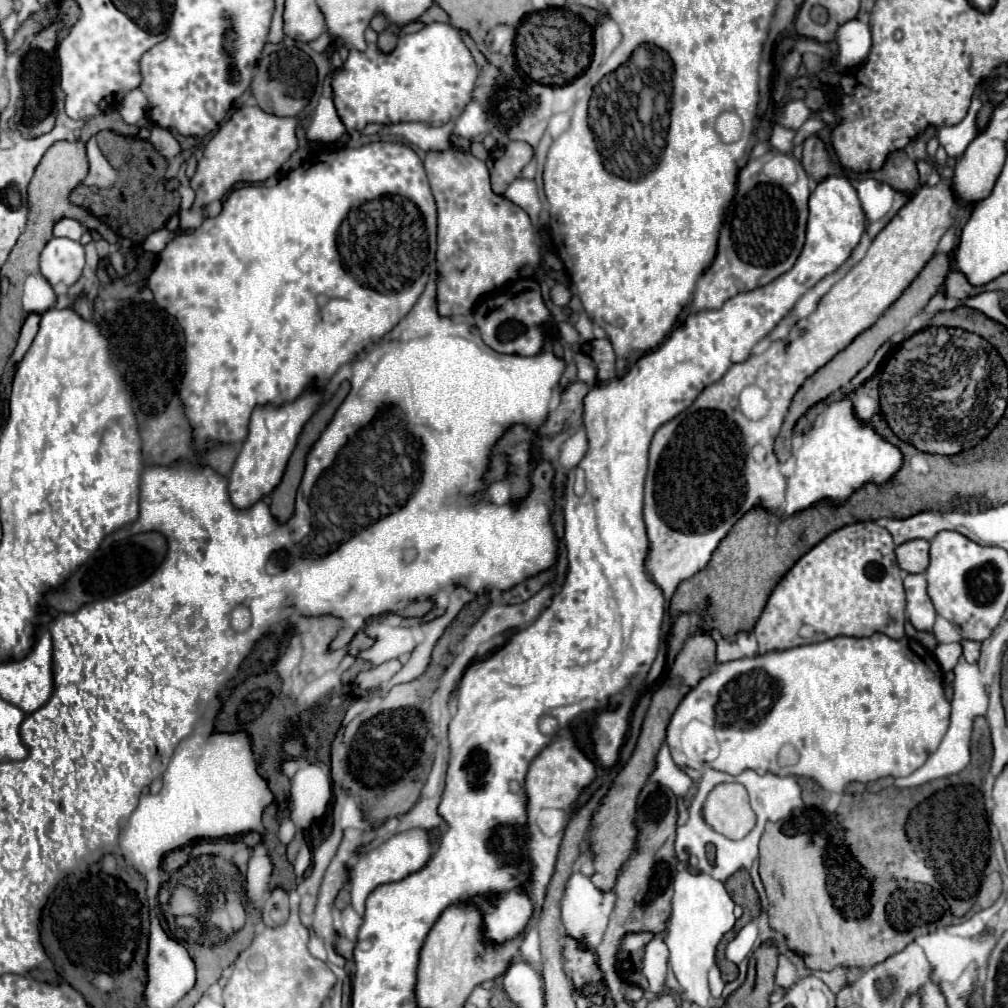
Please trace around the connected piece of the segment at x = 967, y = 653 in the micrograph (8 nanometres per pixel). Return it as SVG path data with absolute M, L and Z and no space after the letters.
M961 641L961 645L963 645L963 657L969 663L977 663L979 651L981 651L981 643L977 643L977 641Z

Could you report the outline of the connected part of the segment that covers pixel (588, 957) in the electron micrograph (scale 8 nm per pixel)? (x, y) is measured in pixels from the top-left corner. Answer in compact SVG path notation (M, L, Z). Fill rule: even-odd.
M563 937L563 957L565 957L565 973L571 977L573 987L583 987L585 983L597 987L597 1001L601 1001L601 995L605 993L603 981L601 981L601 971L597 965L597 955L593 951L581 949L577 941Z

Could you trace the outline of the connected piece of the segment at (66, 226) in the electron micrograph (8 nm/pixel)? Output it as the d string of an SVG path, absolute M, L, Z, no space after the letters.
M61 219L61 221L57 221L57 225L53 229L53 235L79 241L83 231L85 231L85 227L79 221L75 221L75 219Z

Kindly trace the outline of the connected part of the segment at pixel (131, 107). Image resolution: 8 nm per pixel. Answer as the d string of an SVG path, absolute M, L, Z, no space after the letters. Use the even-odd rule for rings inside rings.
M133 89L131 93L125 95L121 107L119 107L119 113L121 117L125 119L125 123L139 123L145 113L147 113L147 101L145 101L145 95L141 93L141 89Z

